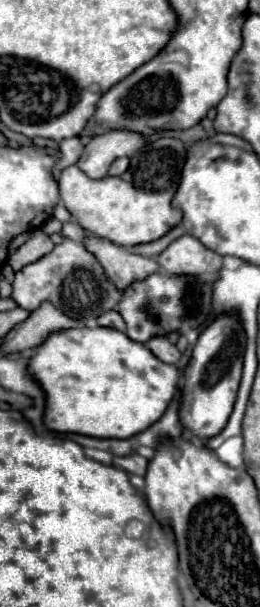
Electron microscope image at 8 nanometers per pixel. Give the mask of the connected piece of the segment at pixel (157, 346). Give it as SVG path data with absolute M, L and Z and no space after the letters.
M154 337L152 341L148 341L146 345L160 361L168 363L168 365L174 365L178 359L180 359L180 353L178 349L166 339L166 337Z

